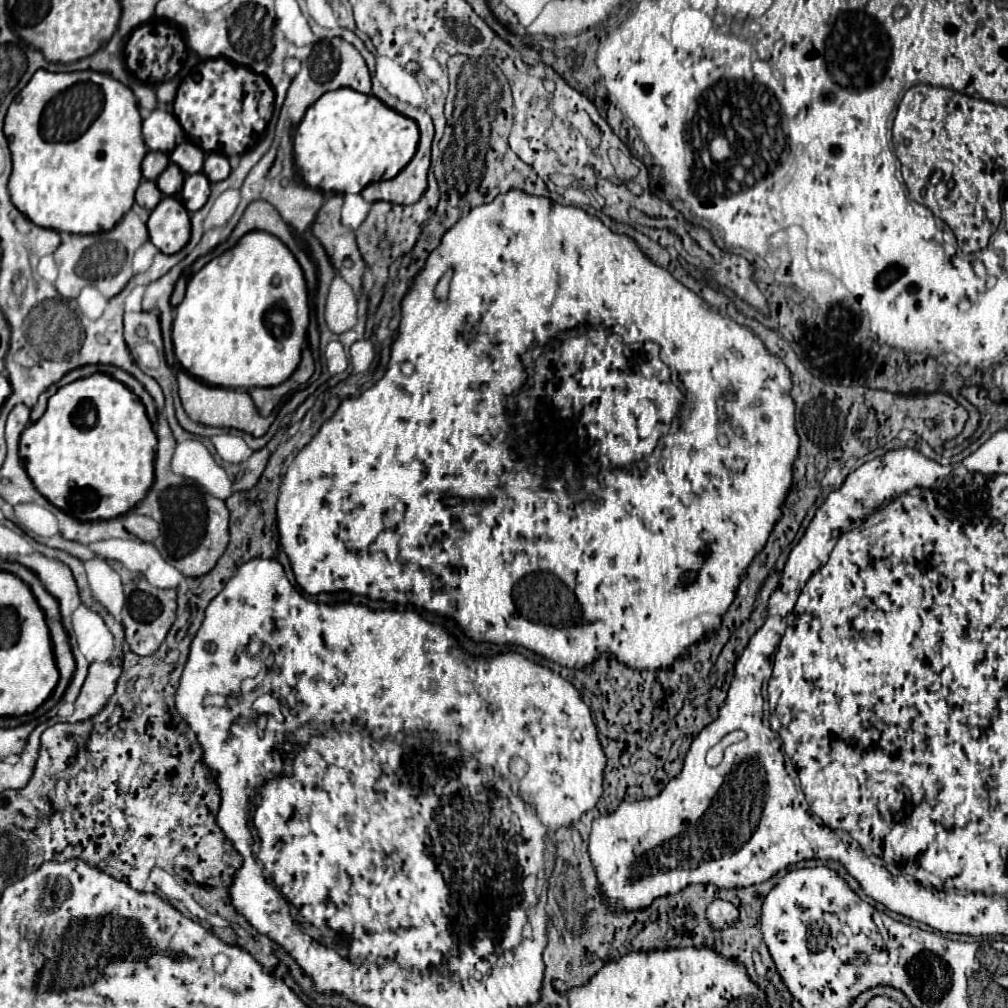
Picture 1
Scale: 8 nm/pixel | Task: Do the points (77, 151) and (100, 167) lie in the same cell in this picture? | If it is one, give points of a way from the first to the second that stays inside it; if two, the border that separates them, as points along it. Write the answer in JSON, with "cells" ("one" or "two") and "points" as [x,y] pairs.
{"cells":"one","points":[[89,160]]}

